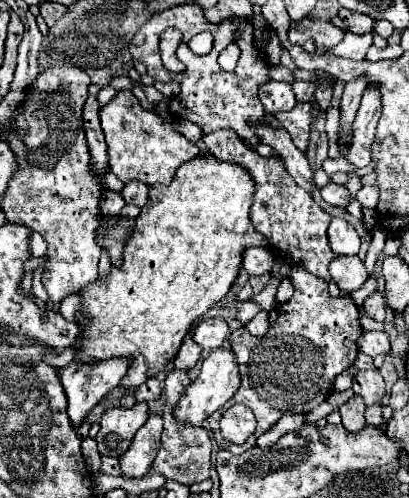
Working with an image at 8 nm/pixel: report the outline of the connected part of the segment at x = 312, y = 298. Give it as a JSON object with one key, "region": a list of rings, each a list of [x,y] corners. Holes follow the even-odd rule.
{"region":[[[290,267],[288,279],[294,285],[294,295],[288,303],[272,307],[270,327],[266,331],[266,335],[254,337],[254,335],[248,333],[246,327],[240,327],[234,333],[230,333],[230,347],[234,351],[236,365],[238,365],[238,371],[240,371],[240,389],[234,393],[234,397],[222,409],[218,409],[214,415],[210,415],[208,423],[214,431],[214,439],[220,445],[220,449],[228,449],[232,455],[240,455],[240,453],[252,449],[256,445],[256,439],[264,431],[268,431],[282,415],[286,415],[286,413],[310,413],[314,407],[318,407],[322,401],[326,401],[328,395],[330,395],[334,379],[342,371],[352,367],[354,361],[356,361],[356,355],[358,355],[356,339],[362,335],[362,327],[360,327],[360,321],[358,321],[360,313],[358,313],[358,307],[354,305],[354,301],[350,297],[332,297],[328,293],[326,281],[322,281],[316,275],[310,275],[308,271],[302,271],[298,267]],[[234,403],[244,403],[246,407],[250,407],[256,415],[256,421],[258,421],[256,431],[242,445],[234,445],[234,443],[226,441],[220,435],[220,427],[218,427],[218,421],[222,417],[222,413],[228,407],[232,407]]]}

